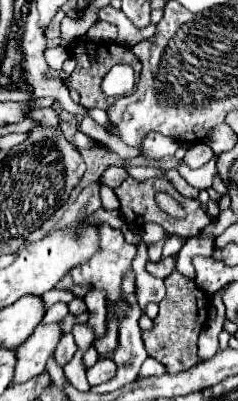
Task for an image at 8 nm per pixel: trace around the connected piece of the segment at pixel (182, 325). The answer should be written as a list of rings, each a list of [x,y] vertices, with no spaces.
[[[173,271],[163,281],[167,285],[167,295],[159,303],[159,315],[153,319],[153,329],[141,331],[141,333],[143,333],[143,343],[147,349],[147,355],[157,359],[159,363],[163,363],[167,373],[175,375],[175,373],[187,371],[189,367],[201,363],[201,359],[197,355],[197,337],[199,337],[201,329],[205,327],[209,301],[205,297],[205,293],[195,285],[195,281],[181,275],[179,271]]]

